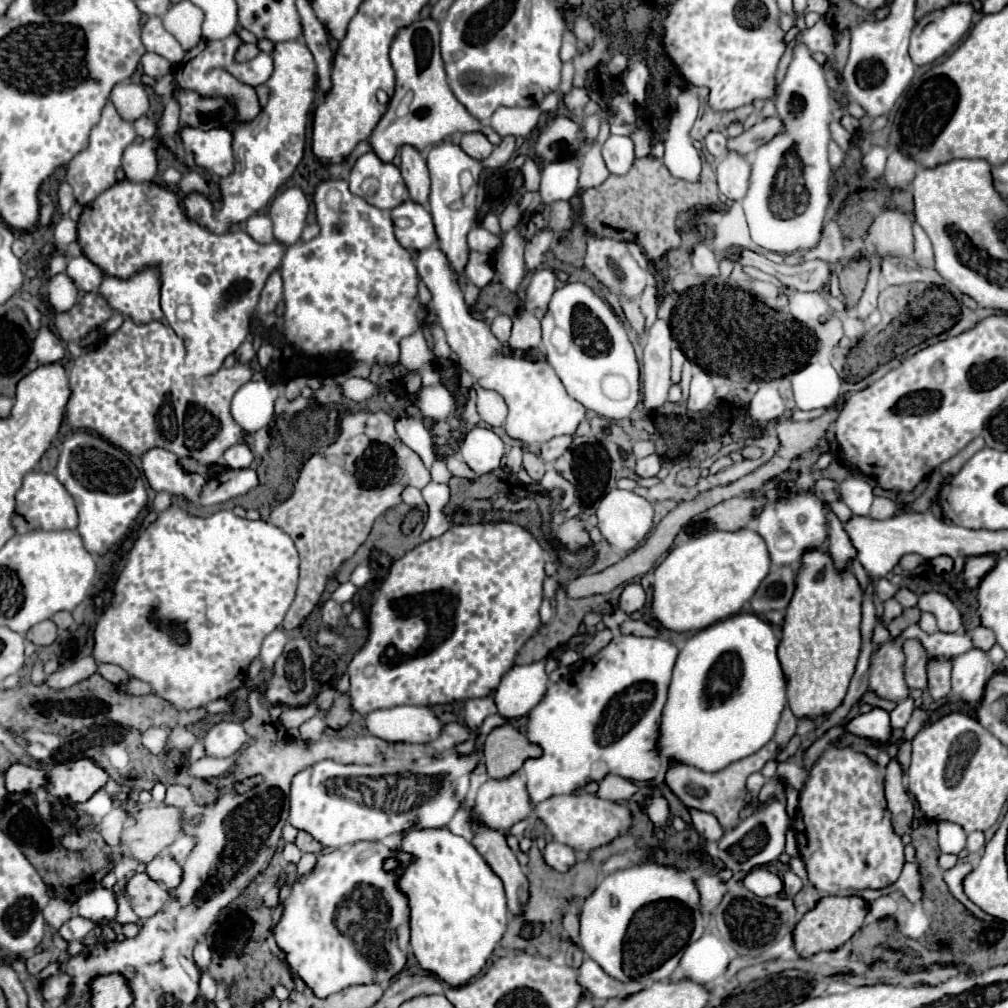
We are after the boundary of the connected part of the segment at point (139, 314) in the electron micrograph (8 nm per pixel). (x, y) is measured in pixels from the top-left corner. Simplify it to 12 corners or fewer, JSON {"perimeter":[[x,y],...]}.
{"perimeter":[[160,268],[126,280],[106,276],[98,290],[134,322],[164,320]]}

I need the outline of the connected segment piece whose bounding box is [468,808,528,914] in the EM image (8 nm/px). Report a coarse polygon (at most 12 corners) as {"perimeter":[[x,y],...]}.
{"perimeter":[[468,808],[474,848],[504,882],[508,910],[520,914],[528,880],[504,834]]}

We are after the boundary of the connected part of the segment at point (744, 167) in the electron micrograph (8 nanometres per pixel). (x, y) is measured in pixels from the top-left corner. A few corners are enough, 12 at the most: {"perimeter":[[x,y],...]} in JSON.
{"perimeter":[[728,152],[716,166],[718,188],[730,200],[744,198],[750,162]]}

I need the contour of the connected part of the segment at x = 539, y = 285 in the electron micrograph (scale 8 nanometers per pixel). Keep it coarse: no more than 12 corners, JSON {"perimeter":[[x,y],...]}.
{"perimeter":[[536,270],[526,292],[526,310],[546,308],[556,272]]}

